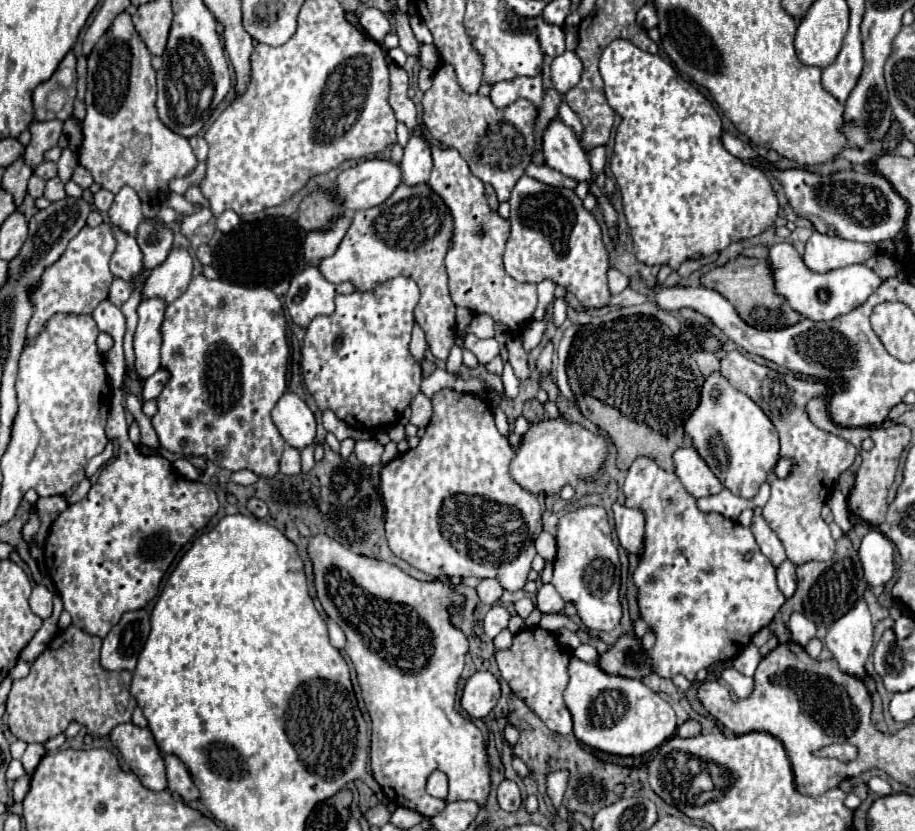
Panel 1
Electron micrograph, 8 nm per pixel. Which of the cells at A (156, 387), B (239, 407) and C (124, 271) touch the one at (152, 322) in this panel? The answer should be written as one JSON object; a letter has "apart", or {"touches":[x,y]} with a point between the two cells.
{"A":{"touches":[152,373]},"B":{"touches":[161,335]},"C":"apart"}

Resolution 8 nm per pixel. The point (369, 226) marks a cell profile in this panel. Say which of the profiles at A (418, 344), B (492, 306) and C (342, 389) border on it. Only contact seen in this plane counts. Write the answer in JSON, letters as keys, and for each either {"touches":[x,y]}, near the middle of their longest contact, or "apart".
{"A":{"touches":[423,331]},"B":{"touches":[450,241]},"C":{"touches":[394,277]}}

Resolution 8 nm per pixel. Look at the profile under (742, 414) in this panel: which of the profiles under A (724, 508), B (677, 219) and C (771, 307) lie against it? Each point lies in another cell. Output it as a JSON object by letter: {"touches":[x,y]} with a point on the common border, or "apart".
{"A":{"touches":[744,497]},"B":"apart","C":"apart"}

